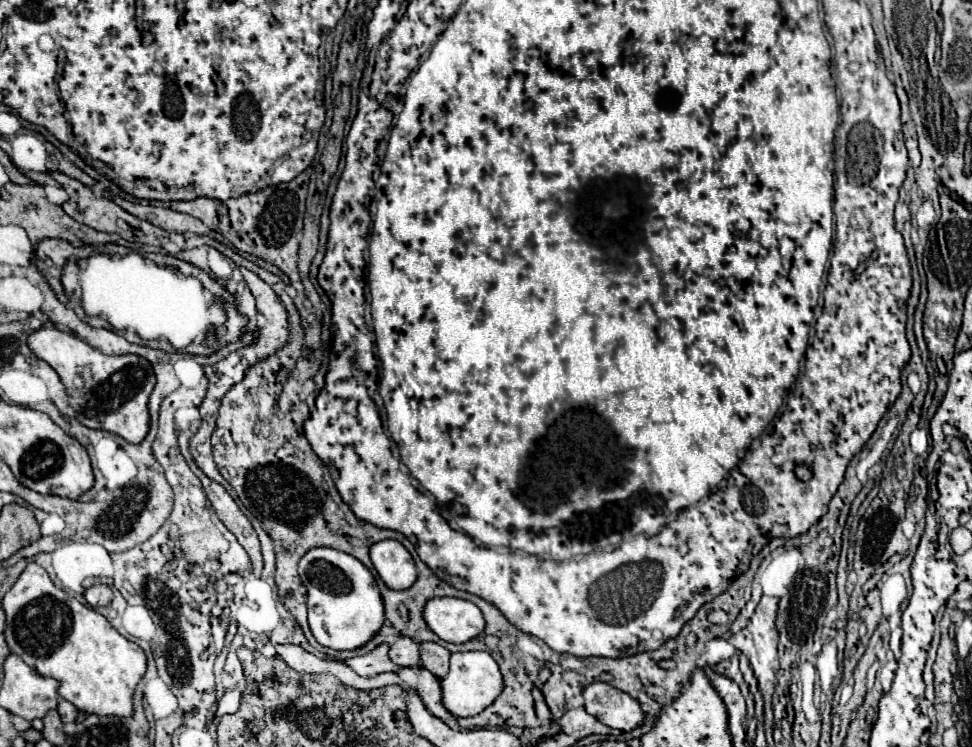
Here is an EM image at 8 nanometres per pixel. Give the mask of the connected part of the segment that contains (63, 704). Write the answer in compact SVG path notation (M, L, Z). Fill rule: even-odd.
M58 700L58 714L60 714L60 718L62 718L62 722L64 724L68 724L68 722L74 722L76 720L76 716L78 716L78 710L76 710L76 706L74 704L70 704L68 700Z

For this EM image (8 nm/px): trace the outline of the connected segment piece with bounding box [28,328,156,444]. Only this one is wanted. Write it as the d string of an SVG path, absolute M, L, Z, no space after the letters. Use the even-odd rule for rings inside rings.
M40 328L36 332L32 332L28 336L28 346L32 348L32 354L38 356L40 360L48 362L60 376L62 384L66 386L66 392L70 396L70 406L76 412L76 420L88 428L94 430L106 430L110 434L116 434L128 442L142 442L148 434L148 422L150 422L150 414L148 414L148 396L154 390L156 378L154 378L154 370L150 366L150 362L142 356L136 354L124 354L124 356L108 356L98 352L96 348L88 346L86 342L82 342L78 336L56 330L56 328Z

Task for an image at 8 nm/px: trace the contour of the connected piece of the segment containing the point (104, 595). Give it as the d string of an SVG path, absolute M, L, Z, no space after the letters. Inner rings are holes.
M94 584L84 592L86 602L96 608L96 606L108 606L112 602L112 590L104 584Z

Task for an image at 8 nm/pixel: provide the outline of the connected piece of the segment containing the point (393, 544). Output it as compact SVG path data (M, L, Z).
M380 540L370 548L370 560L392 590L406 590L416 582L416 566L410 552L398 540Z

